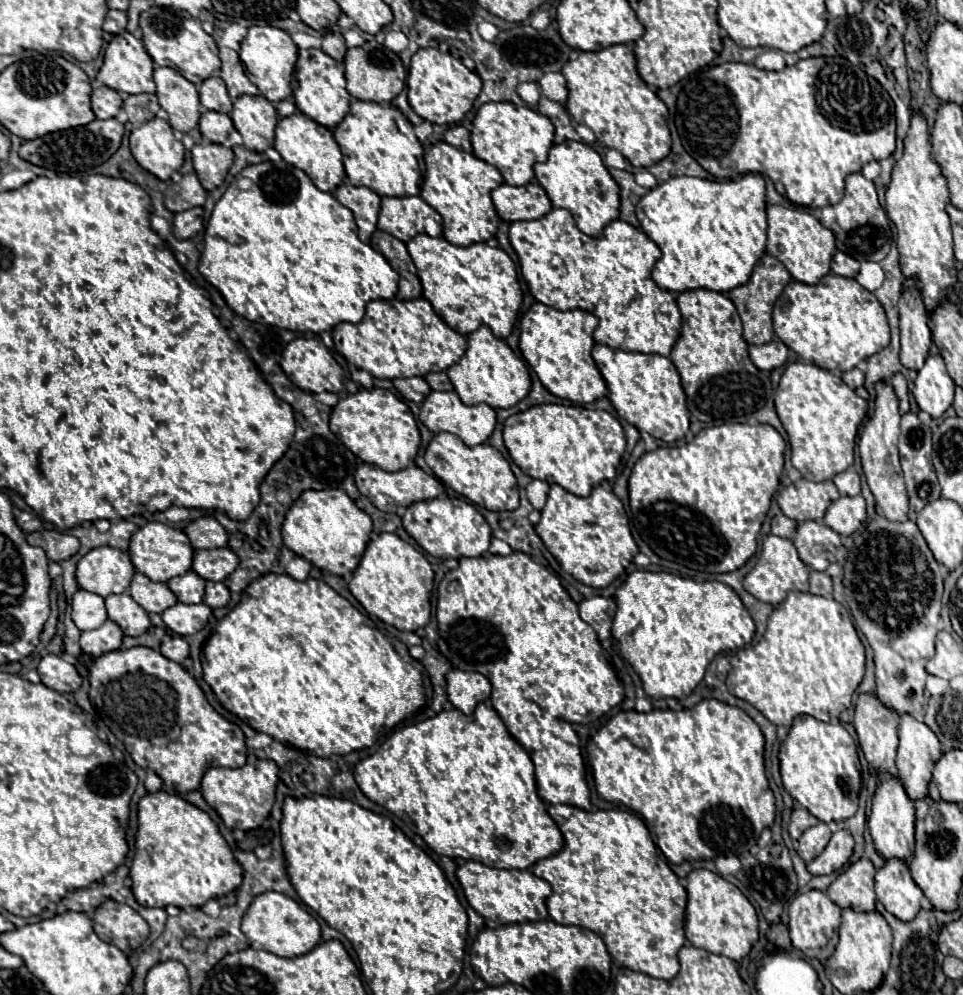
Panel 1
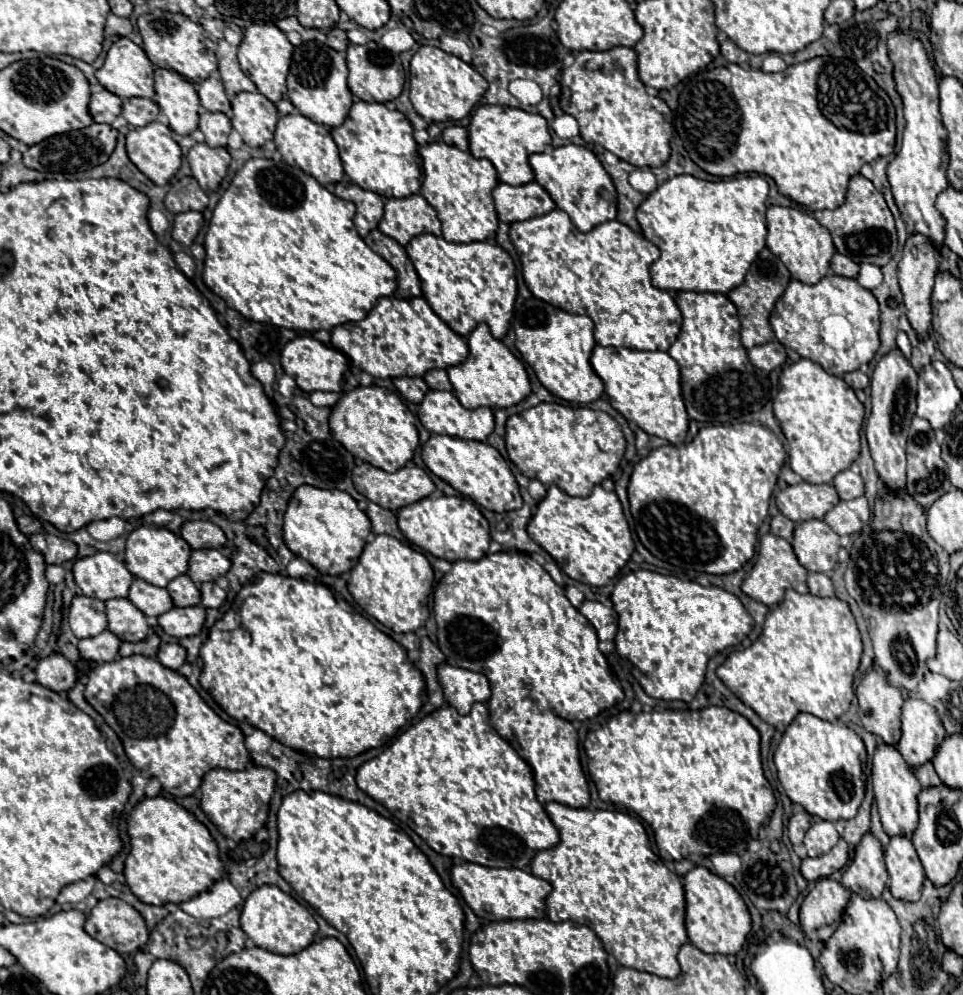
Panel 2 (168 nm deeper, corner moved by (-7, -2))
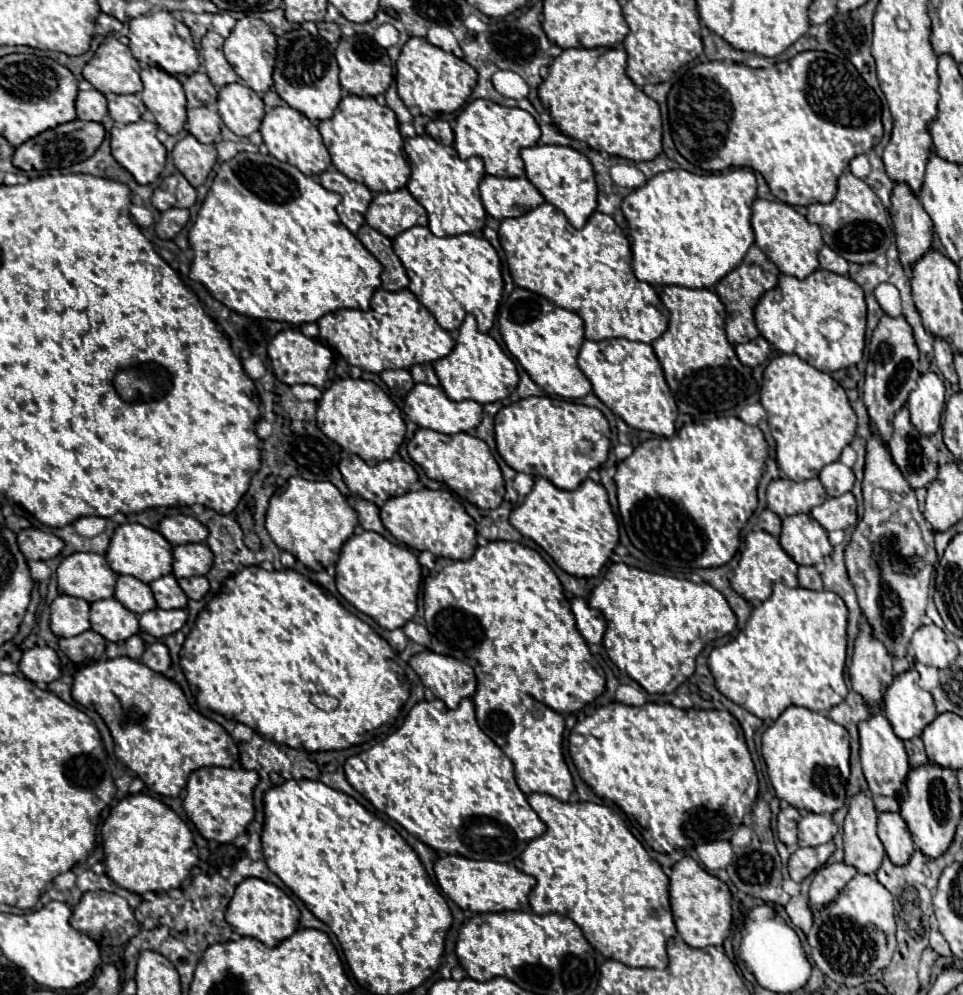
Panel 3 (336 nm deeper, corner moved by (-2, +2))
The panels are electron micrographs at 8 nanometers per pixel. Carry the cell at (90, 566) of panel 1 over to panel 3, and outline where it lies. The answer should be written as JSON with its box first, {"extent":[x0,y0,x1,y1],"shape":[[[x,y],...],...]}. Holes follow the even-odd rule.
{"extent":[56,552,116,602],"shape":[[[76,552],[62,558],[56,568],[56,578],[62,594],[86,602],[110,598],[116,584],[116,574],[108,566],[106,558],[94,552]]]}

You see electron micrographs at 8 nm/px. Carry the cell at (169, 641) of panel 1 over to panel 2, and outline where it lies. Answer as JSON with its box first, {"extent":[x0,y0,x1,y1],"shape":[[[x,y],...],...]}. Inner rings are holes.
{"extent":[157,642,187,670],"shape":[[[169,642],[169,644],[163,644],[163,648],[157,654],[157,660],[171,670],[179,670],[187,660],[187,650],[177,642]]]}

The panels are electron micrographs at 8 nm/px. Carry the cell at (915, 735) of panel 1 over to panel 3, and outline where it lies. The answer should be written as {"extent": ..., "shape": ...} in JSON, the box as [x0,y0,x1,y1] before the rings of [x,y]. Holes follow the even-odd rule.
{"extent":[884,666,936,740],"shape":[[[914,666],[906,672],[894,676],[892,684],[886,688],[884,714],[890,720],[894,732],[902,740],[920,736],[924,726],[936,718],[936,708],[932,694],[918,686],[920,674]]]}

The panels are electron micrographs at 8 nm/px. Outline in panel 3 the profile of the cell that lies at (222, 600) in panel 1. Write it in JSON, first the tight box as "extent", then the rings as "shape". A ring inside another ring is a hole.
{"extent":[178,576,210,600],"shape":[[[204,576],[180,578],[178,584],[180,584],[180,588],[184,590],[184,594],[186,594],[188,598],[192,598],[192,600],[202,600],[202,598],[208,594],[208,590],[210,590],[208,580],[206,580]]]}

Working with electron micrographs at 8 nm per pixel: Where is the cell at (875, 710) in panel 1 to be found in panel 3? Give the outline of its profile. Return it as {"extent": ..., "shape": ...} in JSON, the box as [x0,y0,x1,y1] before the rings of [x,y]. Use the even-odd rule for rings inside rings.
{"extent":[850,620,892,712],"shape":[[[862,620],[854,642],[850,680],[854,690],[870,704],[872,712],[874,702],[882,702],[882,694],[890,686],[892,678],[892,656],[888,654],[884,642],[874,638],[870,622]]]}

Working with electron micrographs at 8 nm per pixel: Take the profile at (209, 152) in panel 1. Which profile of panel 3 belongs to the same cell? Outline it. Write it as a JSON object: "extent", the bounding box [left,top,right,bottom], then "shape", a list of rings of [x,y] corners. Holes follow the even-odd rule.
{"extent":[172,134,216,188],"shape":[[[186,134],[172,150],[172,160],[178,172],[196,188],[206,182],[212,166],[216,164],[216,148],[212,144],[198,142],[192,134]]]}

